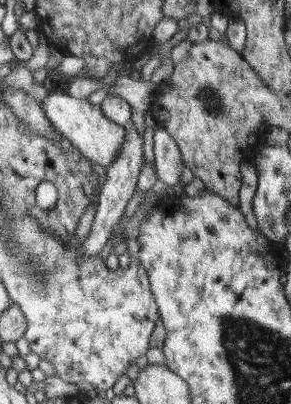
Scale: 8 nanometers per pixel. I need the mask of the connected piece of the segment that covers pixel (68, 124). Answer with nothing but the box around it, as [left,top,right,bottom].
[43,88,124,167]

